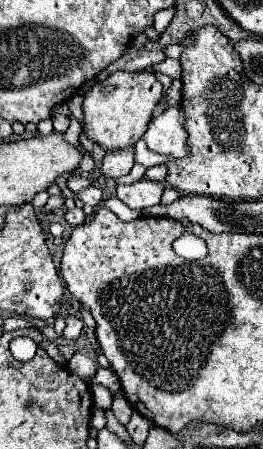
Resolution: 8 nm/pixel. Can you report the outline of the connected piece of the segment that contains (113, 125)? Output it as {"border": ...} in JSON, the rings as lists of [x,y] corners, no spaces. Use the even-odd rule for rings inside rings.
{"border":[[[153,69],[143,71],[117,71],[111,73],[101,85],[93,85],[91,91],[85,95],[83,101],[83,113],[85,113],[85,133],[89,139],[97,141],[105,149],[123,149],[127,145],[133,145],[149,125],[149,119],[153,119],[155,105],[159,103],[163,95],[163,85],[155,77]]]}

